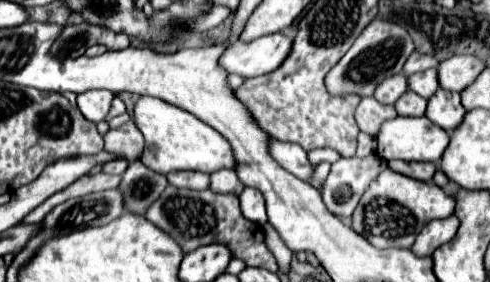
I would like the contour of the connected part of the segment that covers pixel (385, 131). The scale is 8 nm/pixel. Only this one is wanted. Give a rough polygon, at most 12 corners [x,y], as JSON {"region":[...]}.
{"region":[[393,118],[377,134],[385,160],[441,162],[449,144],[429,118]]}

